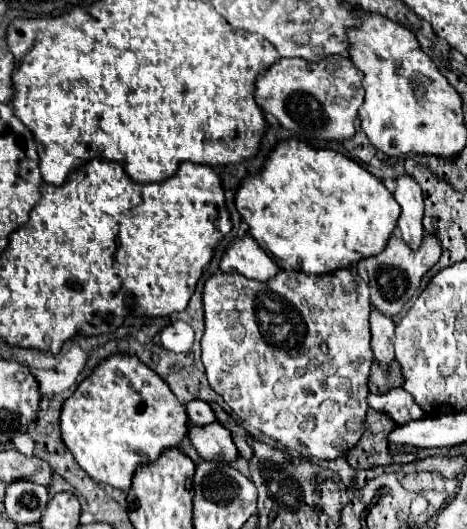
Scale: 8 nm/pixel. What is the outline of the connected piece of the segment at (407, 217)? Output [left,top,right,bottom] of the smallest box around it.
[394,174,424,250]

